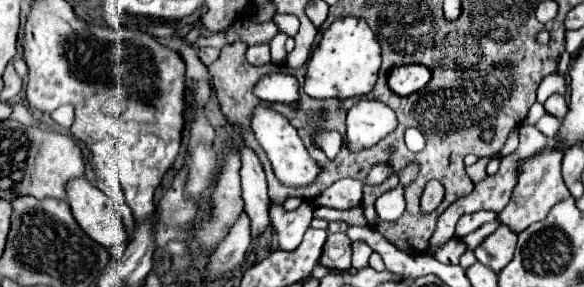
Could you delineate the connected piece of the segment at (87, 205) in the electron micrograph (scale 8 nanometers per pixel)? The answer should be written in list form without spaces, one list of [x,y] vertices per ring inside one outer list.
[[[75,179],[67,185],[67,203],[71,205],[73,217],[81,225],[81,229],[99,245],[125,247],[127,245],[127,229],[119,211],[115,211],[105,193],[91,185],[87,179]]]

